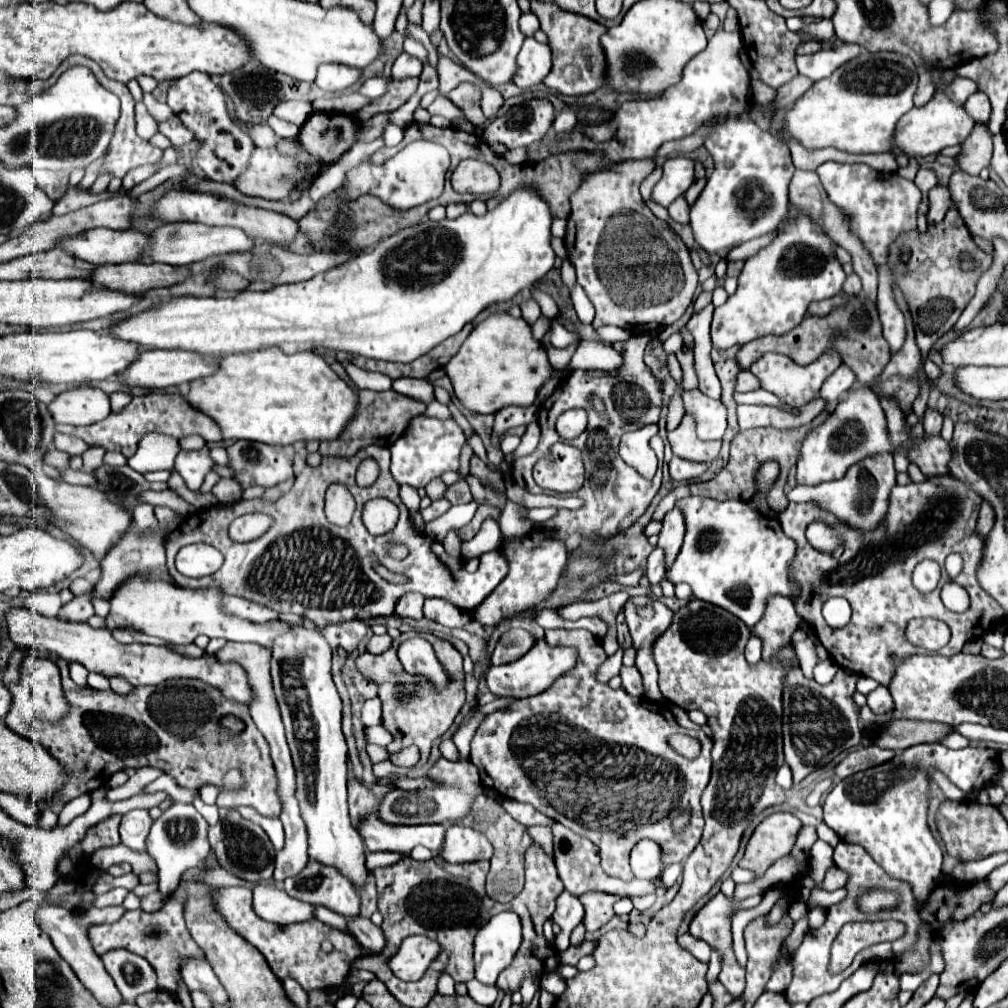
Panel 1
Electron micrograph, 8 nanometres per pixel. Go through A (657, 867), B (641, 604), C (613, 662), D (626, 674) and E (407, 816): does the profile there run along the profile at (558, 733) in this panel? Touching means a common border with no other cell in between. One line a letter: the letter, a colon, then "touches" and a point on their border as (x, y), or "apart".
A: touches (630, 853)
B: touches (650, 698)
C: touches (598, 672)
D: touches (629, 694)
E: touches (473, 763)

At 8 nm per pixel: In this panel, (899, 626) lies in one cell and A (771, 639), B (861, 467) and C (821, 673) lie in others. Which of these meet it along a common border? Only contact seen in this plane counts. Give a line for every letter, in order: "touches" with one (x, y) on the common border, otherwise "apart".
A: touches (797, 610)
B: touches (844, 519)
C: touches (834, 663)

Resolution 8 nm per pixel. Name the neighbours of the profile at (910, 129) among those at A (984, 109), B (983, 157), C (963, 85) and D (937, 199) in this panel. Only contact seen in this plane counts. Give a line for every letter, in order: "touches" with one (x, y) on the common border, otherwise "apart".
A: touches (970, 113)
B: touches (969, 134)
C: touches (953, 98)
D: apart

